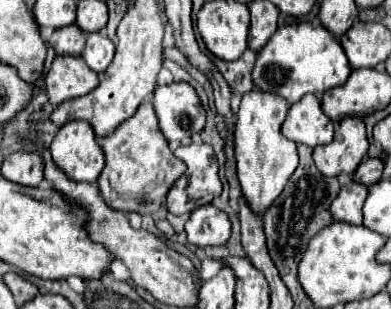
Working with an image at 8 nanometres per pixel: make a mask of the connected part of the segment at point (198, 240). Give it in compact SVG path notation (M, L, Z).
M213 205L197 207L189 221L185 223L187 241L197 247L207 245L225 245L225 241L231 235L231 221L227 213L219 211Z

